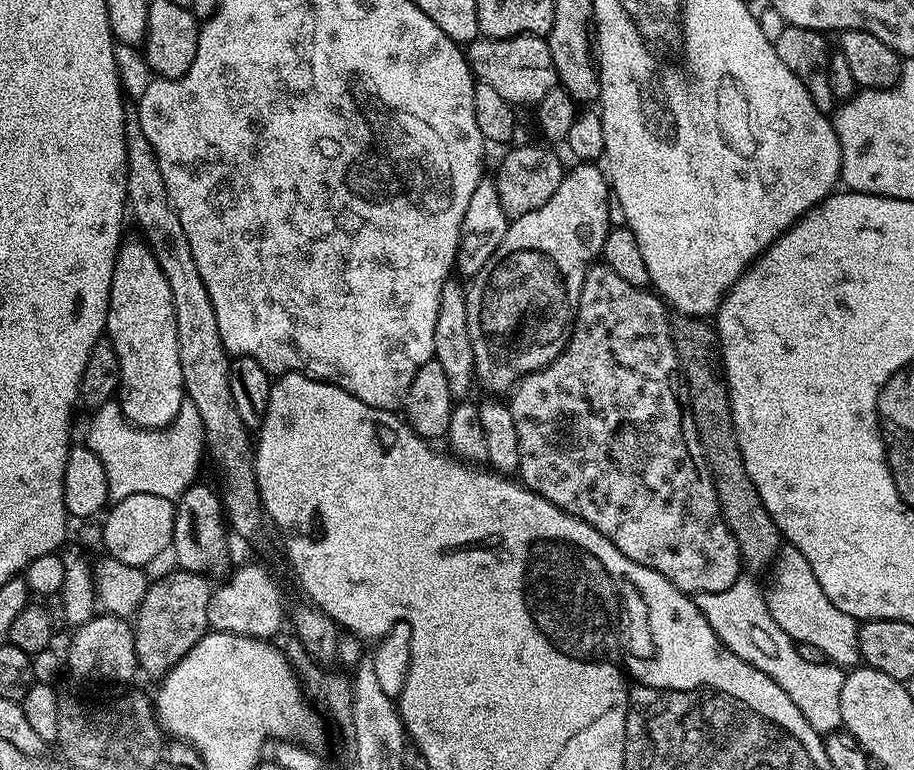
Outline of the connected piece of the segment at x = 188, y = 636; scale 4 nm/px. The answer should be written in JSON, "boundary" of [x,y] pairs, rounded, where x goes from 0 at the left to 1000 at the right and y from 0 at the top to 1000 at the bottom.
{"boundary":[[[189,740],[165,755],[160,777],[147,801],[146,847],[154,874],[178,881],[205,847],[223,827],[228,814],[228,788],[234,758],[221,743]]]}

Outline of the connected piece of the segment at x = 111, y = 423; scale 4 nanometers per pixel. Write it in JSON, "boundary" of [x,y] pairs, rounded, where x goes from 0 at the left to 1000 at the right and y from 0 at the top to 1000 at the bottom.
{"boundary":[[[119,522],[104,531],[94,578],[111,596],[118,622],[118,648],[125,652],[128,644],[142,647],[142,642],[173,642],[191,651],[210,629],[216,627],[219,601],[225,597],[223,555],[217,538],[217,527],[202,522],[186,551],[179,556],[150,556],[133,538],[130,523]]]}

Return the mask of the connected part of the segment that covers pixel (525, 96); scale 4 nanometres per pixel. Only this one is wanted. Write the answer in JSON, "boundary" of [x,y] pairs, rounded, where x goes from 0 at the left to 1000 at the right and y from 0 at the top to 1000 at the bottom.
{"boundary":[[[573,43],[554,51],[522,49],[511,58],[510,71],[518,97],[526,108],[539,113],[562,138],[585,136],[612,108],[601,57],[595,47]]]}

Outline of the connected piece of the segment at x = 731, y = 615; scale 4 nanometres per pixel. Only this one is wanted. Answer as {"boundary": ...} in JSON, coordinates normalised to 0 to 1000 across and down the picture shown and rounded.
{"boundary":[[[811,745],[794,766],[784,769],[764,769],[759,778],[764,792],[777,808],[777,818],[786,823],[786,829],[807,855],[824,862],[834,875],[847,881],[860,901],[864,901],[864,912],[877,922],[877,932],[886,938],[891,949],[898,953],[914,951],[920,944],[921,932],[921,891],[926,877],[925,869],[909,860],[896,862],[882,860],[877,849],[873,849],[872,834],[857,821],[854,813],[847,808],[840,791],[837,770],[818,745]]]}

